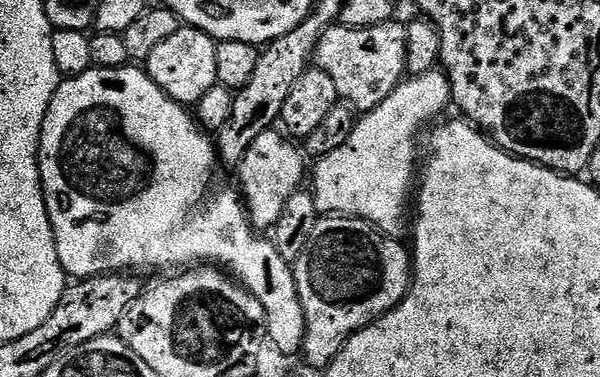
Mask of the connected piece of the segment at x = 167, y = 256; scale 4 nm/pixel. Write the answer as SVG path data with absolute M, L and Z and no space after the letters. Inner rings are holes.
M128 64L121 68L105 68L104 70L92 68L74 76L67 76L60 81L57 92L49 104L49 112L45 112L45 124L39 141L39 175L43 181L43 195L49 212L51 227L55 233L57 256L61 260L63 270L75 280L85 278L98 278L100 274L113 274L116 272L139 272L135 270L167 270L170 266L177 268L191 268L196 264L218 264L226 268L245 289L264 306L267 313L267 332L270 341L275 341L275 346L283 354L299 354L303 348L303 341L307 336L307 320L305 312L299 303L299 293L295 287L295 272L292 263L287 262L275 247L270 237L264 236L251 224L244 200L236 191L223 190L215 198L215 203L206 210L199 206L207 194L207 185L215 174L217 167L217 146L214 141L193 121L188 107L175 102L169 95L150 78L146 69L135 64Z

